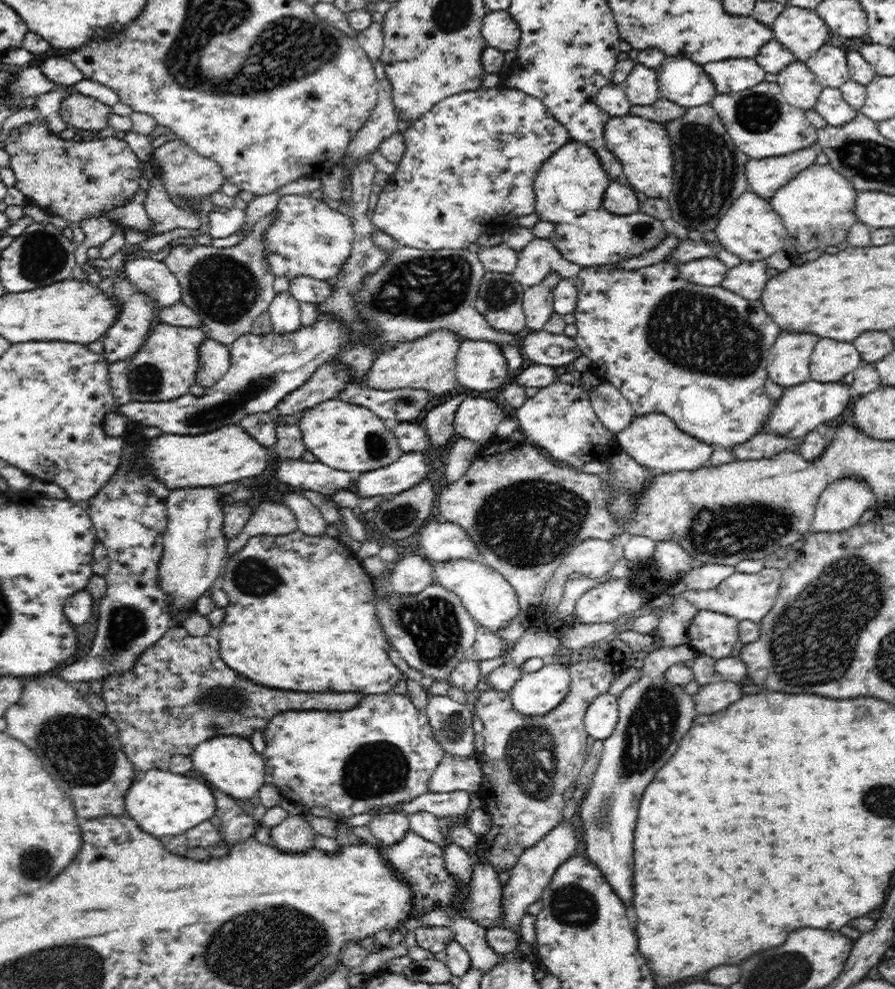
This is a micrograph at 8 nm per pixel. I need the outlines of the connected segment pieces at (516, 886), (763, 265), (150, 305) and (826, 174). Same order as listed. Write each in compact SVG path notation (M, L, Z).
M570 820L560 821L542 840L527 848L518 859L514 868L510 870L510 879L502 887L503 911L505 914L505 927L507 929L518 928L522 915L527 908L541 900L545 888L552 882L556 869L578 850L578 839L576 832L579 832Z
M765 260L742 261L728 270L728 278L721 285L748 300L760 300L770 280L766 274L767 268L770 266Z
M125 275L120 278L104 278L98 288L102 289L108 296L115 296L121 300L121 313L118 320L109 328L109 331L101 338L104 342L104 357L109 362L126 361L134 356L147 339L155 320L157 304L154 299L150 299L146 293L143 293L134 284L132 284Z
M816 164L802 170L796 178L775 191L769 200L787 230L783 249L796 258L810 250L826 252L828 246L844 242L850 227L859 220L856 217L856 198L857 190L852 183L829 165Z

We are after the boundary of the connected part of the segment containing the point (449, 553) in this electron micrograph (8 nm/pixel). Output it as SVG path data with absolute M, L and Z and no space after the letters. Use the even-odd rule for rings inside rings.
M428 520L417 532L417 544L429 561L441 563L460 558L480 557L476 545L459 524Z

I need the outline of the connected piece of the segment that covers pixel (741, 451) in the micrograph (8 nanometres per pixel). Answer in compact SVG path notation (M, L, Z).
M760 432L755 434L747 443L736 444L730 451L736 457L736 461L758 460L772 458L774 454L782 450L796 448L797 441L774 433Z

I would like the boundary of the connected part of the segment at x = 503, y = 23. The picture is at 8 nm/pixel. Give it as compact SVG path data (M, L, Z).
M508 10L486 13L480 30L486 46L501 51L513 50L520 42L520 27Z

